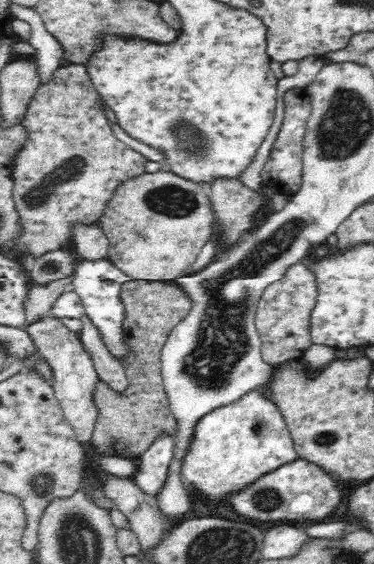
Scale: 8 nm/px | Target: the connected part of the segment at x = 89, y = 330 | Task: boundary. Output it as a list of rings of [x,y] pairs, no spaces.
[[[84,315],[82,319],[82,331],[80,331],[80,339],[84,343],[84,349],[90,353],[92,363],[96,367],[96,373],[100,377],[100,381],[104,381],[110,389],[114,389],[118,395],[122,395],[128,389],[128,377],[126,377],[126,369],[120,367],[118,361],[114,361],[106,349],[104,343],[100,339],[98,329],[94,329],[94,325],[90,323],[90,319]]]

